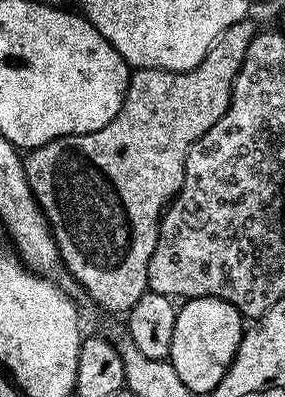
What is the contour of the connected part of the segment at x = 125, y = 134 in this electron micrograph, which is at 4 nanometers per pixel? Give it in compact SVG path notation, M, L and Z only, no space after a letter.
M251 22L231 24L194 70L134 69L129 91L111 124L95 132L51 140L45 146L28 151L24 159L25 175L53 229L64 269L69 269L90 296L113 314L128 315L139 296L149 289L149 265L159 236L161 216L181 190L191 148L221 119L223 112L227 112L233 81L255 33Z

